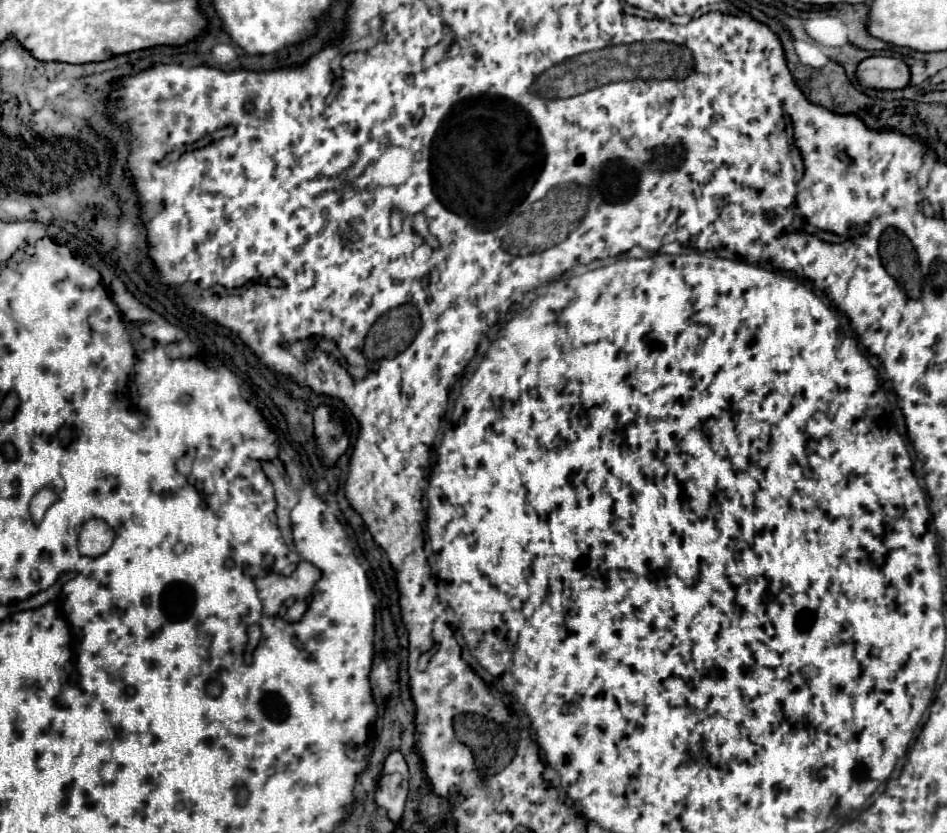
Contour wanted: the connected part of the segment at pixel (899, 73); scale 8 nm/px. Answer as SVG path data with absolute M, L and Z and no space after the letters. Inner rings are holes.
M869 57L859 63L857 81L869 89L903 89L909 83L909 67L895 57Z

